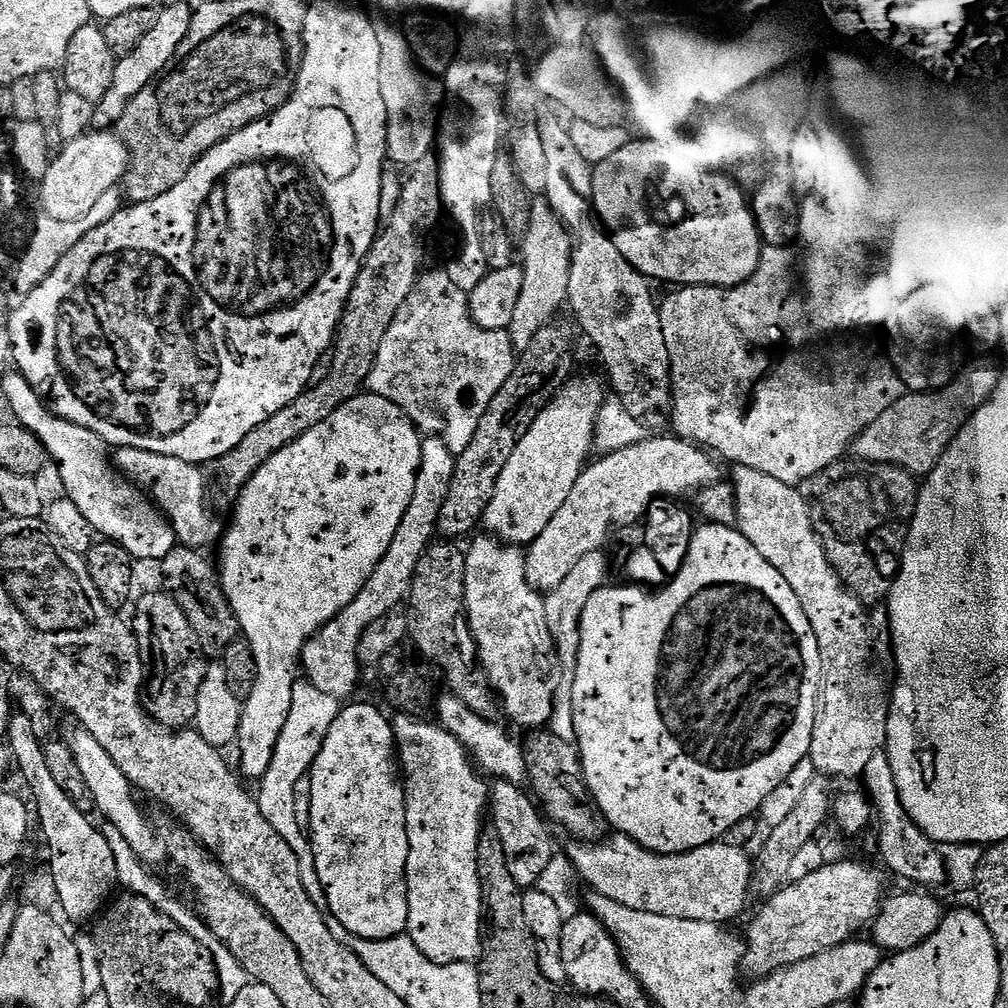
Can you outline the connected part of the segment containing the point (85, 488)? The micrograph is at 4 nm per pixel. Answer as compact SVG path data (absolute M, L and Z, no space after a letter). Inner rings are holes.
M9 371L3 380L4 400L16 415L13 416L15 423L40 439L51 463L56 463L56 472L64 483L63 495L72 500L78 510L82 510L93 533L125 548L136 562L159 562L170 554L170 550L178 547L170 521L131 479L117 469L109 445L101 436L86 430L86 426L72 424L57 416L19 371Z

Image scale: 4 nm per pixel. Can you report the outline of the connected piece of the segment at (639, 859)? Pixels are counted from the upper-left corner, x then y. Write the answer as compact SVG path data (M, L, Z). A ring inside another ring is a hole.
M619 834L594 843L569 843L567 856L576 868L576 875L581 881L590 884L590 888L606 896L622 902L622 906L630 906L630 910L646 910L646 914L662 914L666 918L686 918L694 922L714 922L721 926L727 920L740 916L748 904L748 895L754 892L754 860L745 849L735 848L723 842L707 844L689 852L678 854L658 854L646 850L629 836Z

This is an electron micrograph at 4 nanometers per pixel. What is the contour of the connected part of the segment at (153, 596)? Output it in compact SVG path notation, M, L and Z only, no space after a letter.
M163 590L157 592L148 592L140 601L137 599L136 604L136 624L134 620L134 631L136 633L136 645L140 648L140 658L144 661L144 678L142 685L142 703L147 710L148 715L156 720L163 728L171 728L173 730L184 730L189 726L195 725L196 715L198 714L198 690L204 681L204 675L210 671L209 661L206 659L202 646L198 646L198 638L194 634L194 630L190 626L190 622L186 622L186 614L182 614L182 606L178 606L178 602L174 602L174 598Z

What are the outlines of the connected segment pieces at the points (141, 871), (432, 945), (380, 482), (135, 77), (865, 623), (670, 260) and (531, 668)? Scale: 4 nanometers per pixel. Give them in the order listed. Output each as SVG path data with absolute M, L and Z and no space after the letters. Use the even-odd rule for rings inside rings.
M107 822L99 825L101 834L106 838L106 843L110 845L110 851L114 854L114 866L116 867L116 878L121 889L127 890L136 896L146 898L148 902L153 904L158 911L166 914L179 928L186 930L186 934L190 934L190 938L194 938L216 961L216 973L220 979L220 987L218 989L218 1000L224 1003L224 1006L231 1006L234 998L238 998L238 994L242 994L242 990L246 990L246 986L250 983L250 977L246 974L244 967L238 962L238 958L234 958L234 954L230 954L227 946L221 942L218 937L212 935L212 931L208 929L207 924L191 907L187 908L180 900L172 897L172 892L155 876L153 869L149 865L143 864L134 852L130 850L130 846L126 843L126 838L122 838L117 828L113 824Z
M400 714L395 717L394 723L392 725L392 732L396 736L396 751L398 753L398 763L400 765L400 771L402 773L402 779L404 781L404 801L406 802L406 838L410 842L410 854L406 858L406 886L408 887L408 931L406 935L412 939L414 946L418 946L418 950L422 950L422 954L426 954L426 958L430 958L435 962L435 964L467 964L469 962L475 961L480 954L480 942L482 939L482 921L485 919L484 914L484 899L482 898L482 890L480 889L480 871L478 870L478 862L476 861L476 855L478 854L478 838L482 831L482 823L480 824L480 819L485 819L486 816L486 805L490 800L490 788L486 783L483 784L476 775L478 775L477 769L473 767L470 763L470 757L464 748L458 741L456 737L450 735L450 733L445 730L445 728L440 727L439 723L431 722L432 724L427 724L426 721L420 720L424 718L417 718L412 714Z
M361 394L350 402L338 406L338 410L334 410L334 414L326 418L326 422L318 422L314 430L306 430L302 438L278 450L278 454L274 454L274 458L270 458L270 462L263 464L258 474L254 474L254 478L246 482L242 494L236 499L234 511L231 513L232 521L227 521L226 531L218 544L218 549L220 548L218 571L220 585L224 588L226 598L238 618L243 639L247 640L248 645L254 650L256 677L250 694L242 701L238 734L234 741L235 747L240 747L239 771L245 777L248 775L252 782L259 781L260 777L266 774L270 766L270 758L274 758L274 746L278 746L278 734L282 734L282 726L286 726L286 718L290 718L290 698L294 686L298 683L296 668L298 672L306 642L318 629L329 624L338 614L342 614L342 610L346 610L346 606L350 606L354 598L358 598L362 586L366 586L370 574L374 574L378 562L382 562L386 550L390 550L390 542L394 542L394 534L398 534L398 522L402 522L402 514L406 514L406 506L410 506L410 498L414 498L416 471L422 458L421 443L421 433L408 420L408 415L398 410L398 406L394 406L394 402L386 402L386 398L381 396Z
M165 3L159 9L158 22L154 22L153 28L146 34L146 38L142 38L142 42L138 42L138 46L134 46L134 50L130 50L130 54L117 59L110 87L107 88L106 94L102 94L102 98L96 103L93 110L91 125L93 129L108 130L119 125L122 114L126 114L126 106L130 106L130 102L134 102L134 98L139 92L146 90L146 86L150 86L150 82L164 69L166 62L170 62L170 58L174 58L174 50L178 50L178 46L182 46L182 38L186 38L186 34L190 30L193 5L167 4Z
M735 465L731 469L732 477L730 483L734 494L736 495L736 505L738 506L738 518L736 519L736 528L750 542L750 546L754 546L754 550L758 550L758 554L762 554L762 558L766 558L766 562L770 562L770 566L774 566L774 570L778 570L778 574L782 574L782 578L786 578L786 582L790 582L790 590L794 590L794 594L798 594L798 602L802 602L802 610L806 610L806 618L810 618L810 626L814 630L814 638L818 638L818 650L822 654L822 678L820 679L820 701L816 704L816 717L814 718L814 734L810 738L810 750L808 751L808 760L813 764L817 773L823 774L829 778L837 778L841 776L844 780L852 780L863 777L866 765L870 762L870 758L874 758L874 754L878 754L888 743L888 719L890 718L890 710L892 709L892 689L896 687L896 657L892 655L892 633L890 631L890 621L883 611L876 610L871 616L869 609L864 605L854 593L848 591L844 587L844 583L838 578L838 574L830 566L830 562L824 553L822 542L818 538L818 534L812 525L812 509L809 501L804 501L804 496L800 493L799 487L787 484L786 482L778 482L778 478L770 478L770 474L762 474L762 470L754 470L750 466Z
M629 142L625 148L618 150L618 154L614 154L614 158L606 158L606 162L595 165L592 173L592 203L597 217L610 233L613 242L618 246L622 258L626 258L626 262L630 262L630 266L634 266L644 276L647 276L649 281L657 282L656 280L661 280L664 284L676 284L672 286L683 286L685 288L729 290L747 284L760 270L762 253L760 226L756 223L756 216L752 212L752 205L749 204L748 197L740 191L740 187L729 180L727 175L703 172L694 166L686 166L686 162L674 158L674 154L670 154L664 148L659 148L656 144Z
M480 534L466 548L466 594L464 611L468 613L468 625L476 643L478 663L488 678L488 683L495 695L508 700L508 712L516 716L520 708L528 708L529 729L540 730L551 721L552 703L556 693L558 665L556 647L546 622L544 596L526 578L526 556L519 547L509 546L487 534Z

